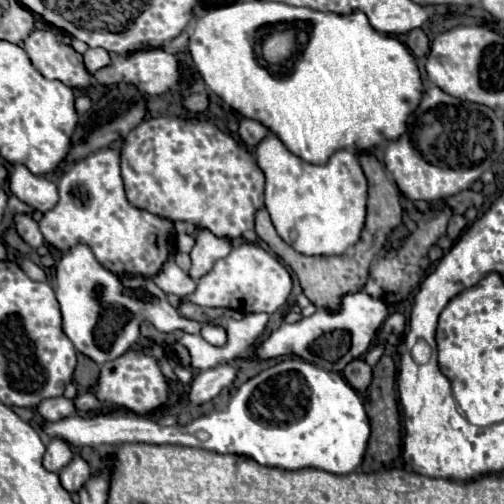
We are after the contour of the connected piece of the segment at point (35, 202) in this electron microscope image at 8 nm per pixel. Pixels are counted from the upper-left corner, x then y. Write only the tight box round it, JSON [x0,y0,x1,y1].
[8,164,58,212]

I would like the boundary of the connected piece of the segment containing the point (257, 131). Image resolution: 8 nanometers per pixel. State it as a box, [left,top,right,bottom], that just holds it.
[238,118,268,146]

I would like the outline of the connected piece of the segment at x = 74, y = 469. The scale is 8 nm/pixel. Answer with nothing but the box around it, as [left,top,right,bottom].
[60,456,90,492]

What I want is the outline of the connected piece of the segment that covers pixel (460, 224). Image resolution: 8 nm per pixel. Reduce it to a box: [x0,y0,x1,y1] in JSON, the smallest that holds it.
[446,216,466,242]

